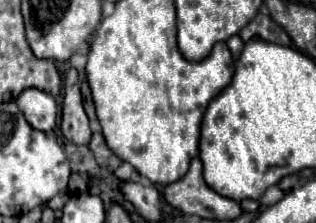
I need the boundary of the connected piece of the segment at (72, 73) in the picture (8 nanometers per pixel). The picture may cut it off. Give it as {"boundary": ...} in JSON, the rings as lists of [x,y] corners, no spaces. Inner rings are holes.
{"boundary":[[[70,69],[64,81],[64,105],[62,105],[62,121],[60,121],[62,135],[76,145],[88,145],[92,131],[88,125],[88,115],[82,105],[80,95],[80,81],[76,69]]]}

